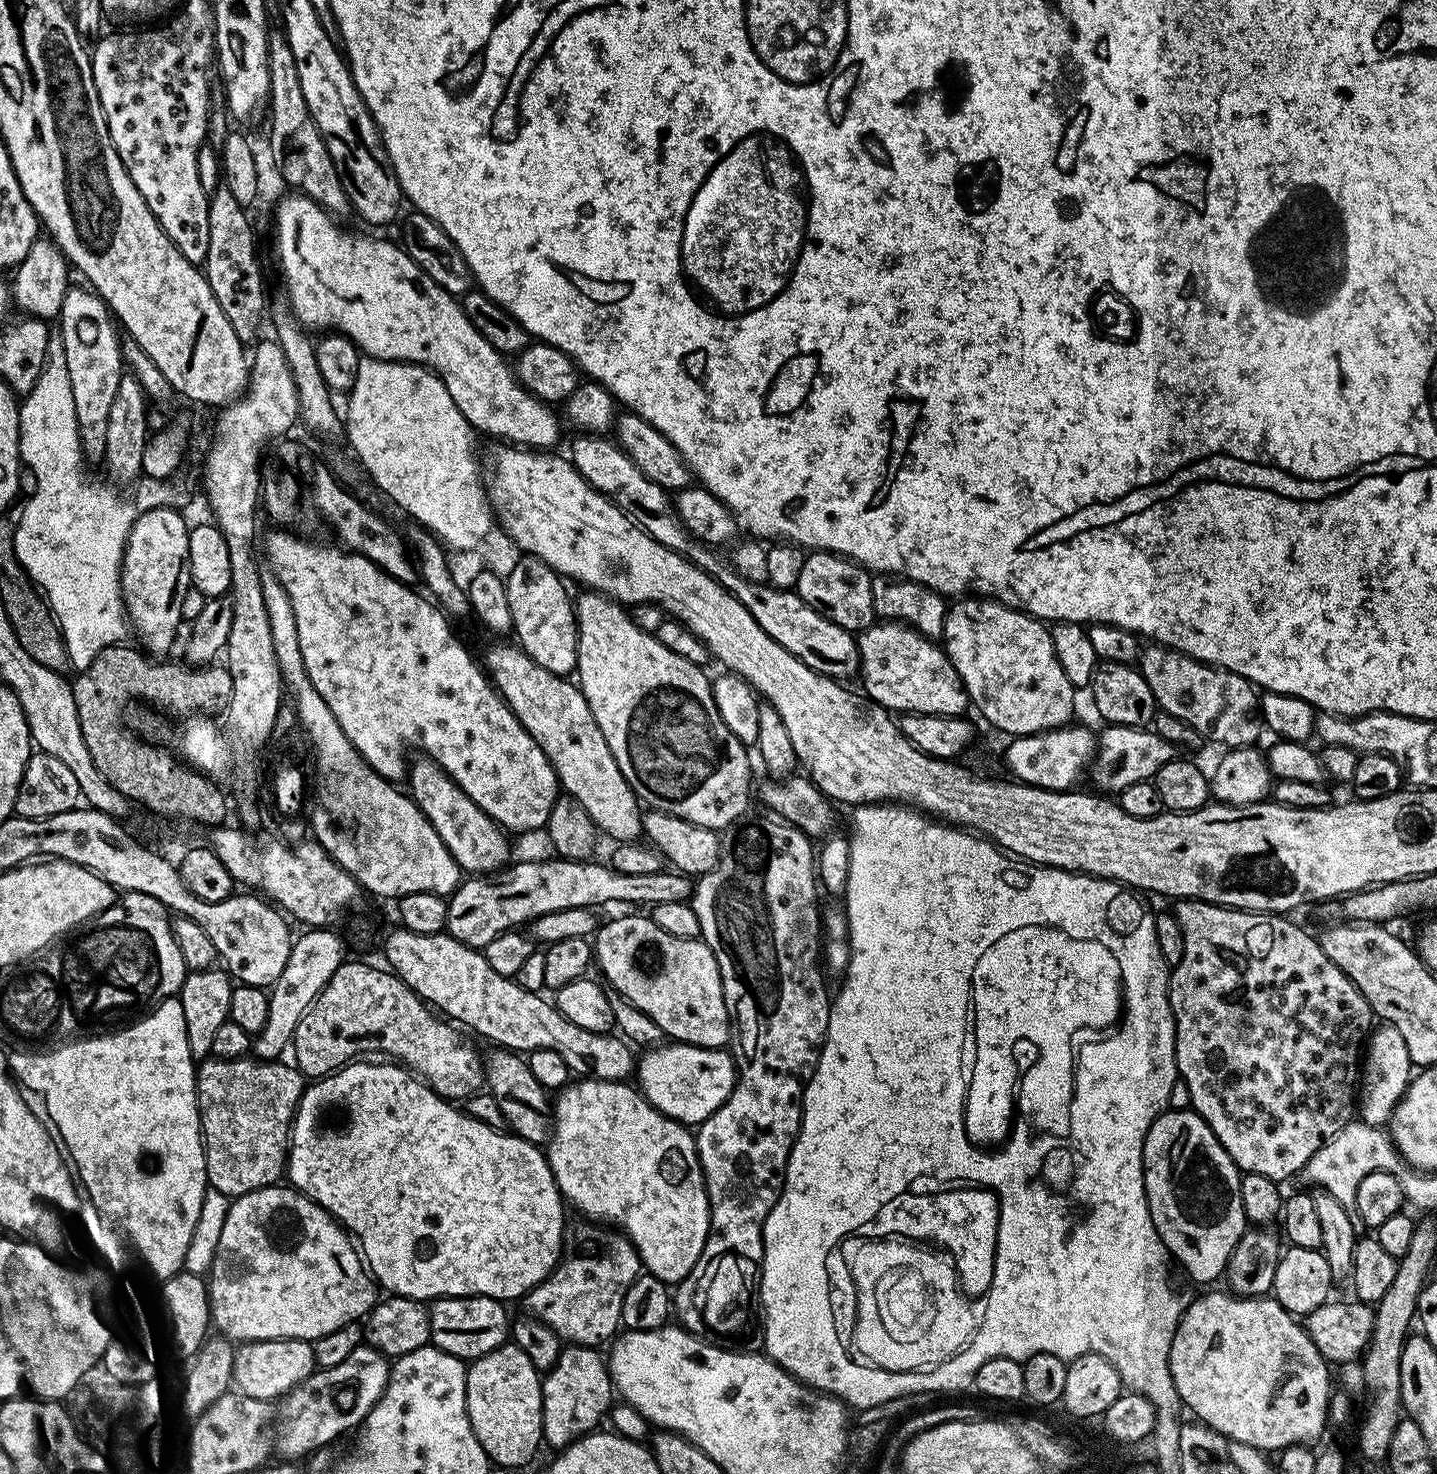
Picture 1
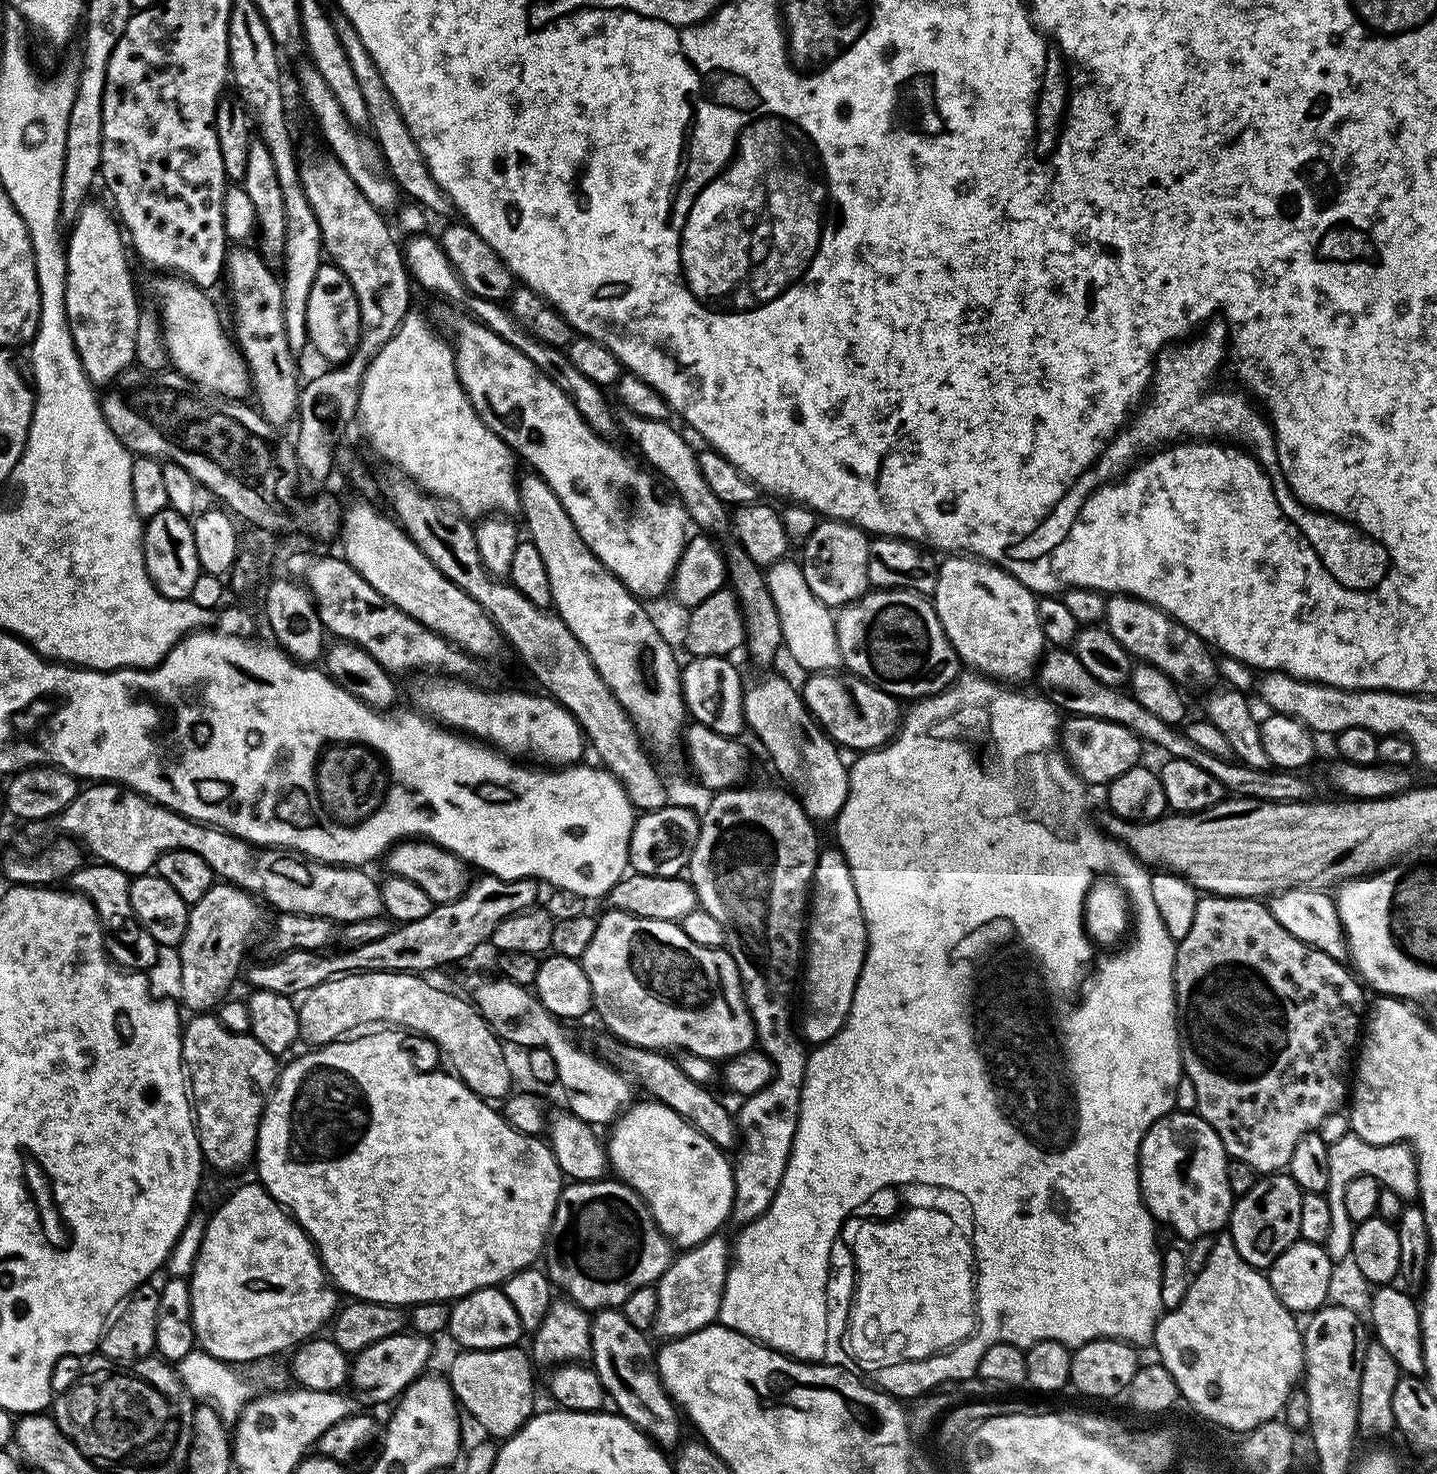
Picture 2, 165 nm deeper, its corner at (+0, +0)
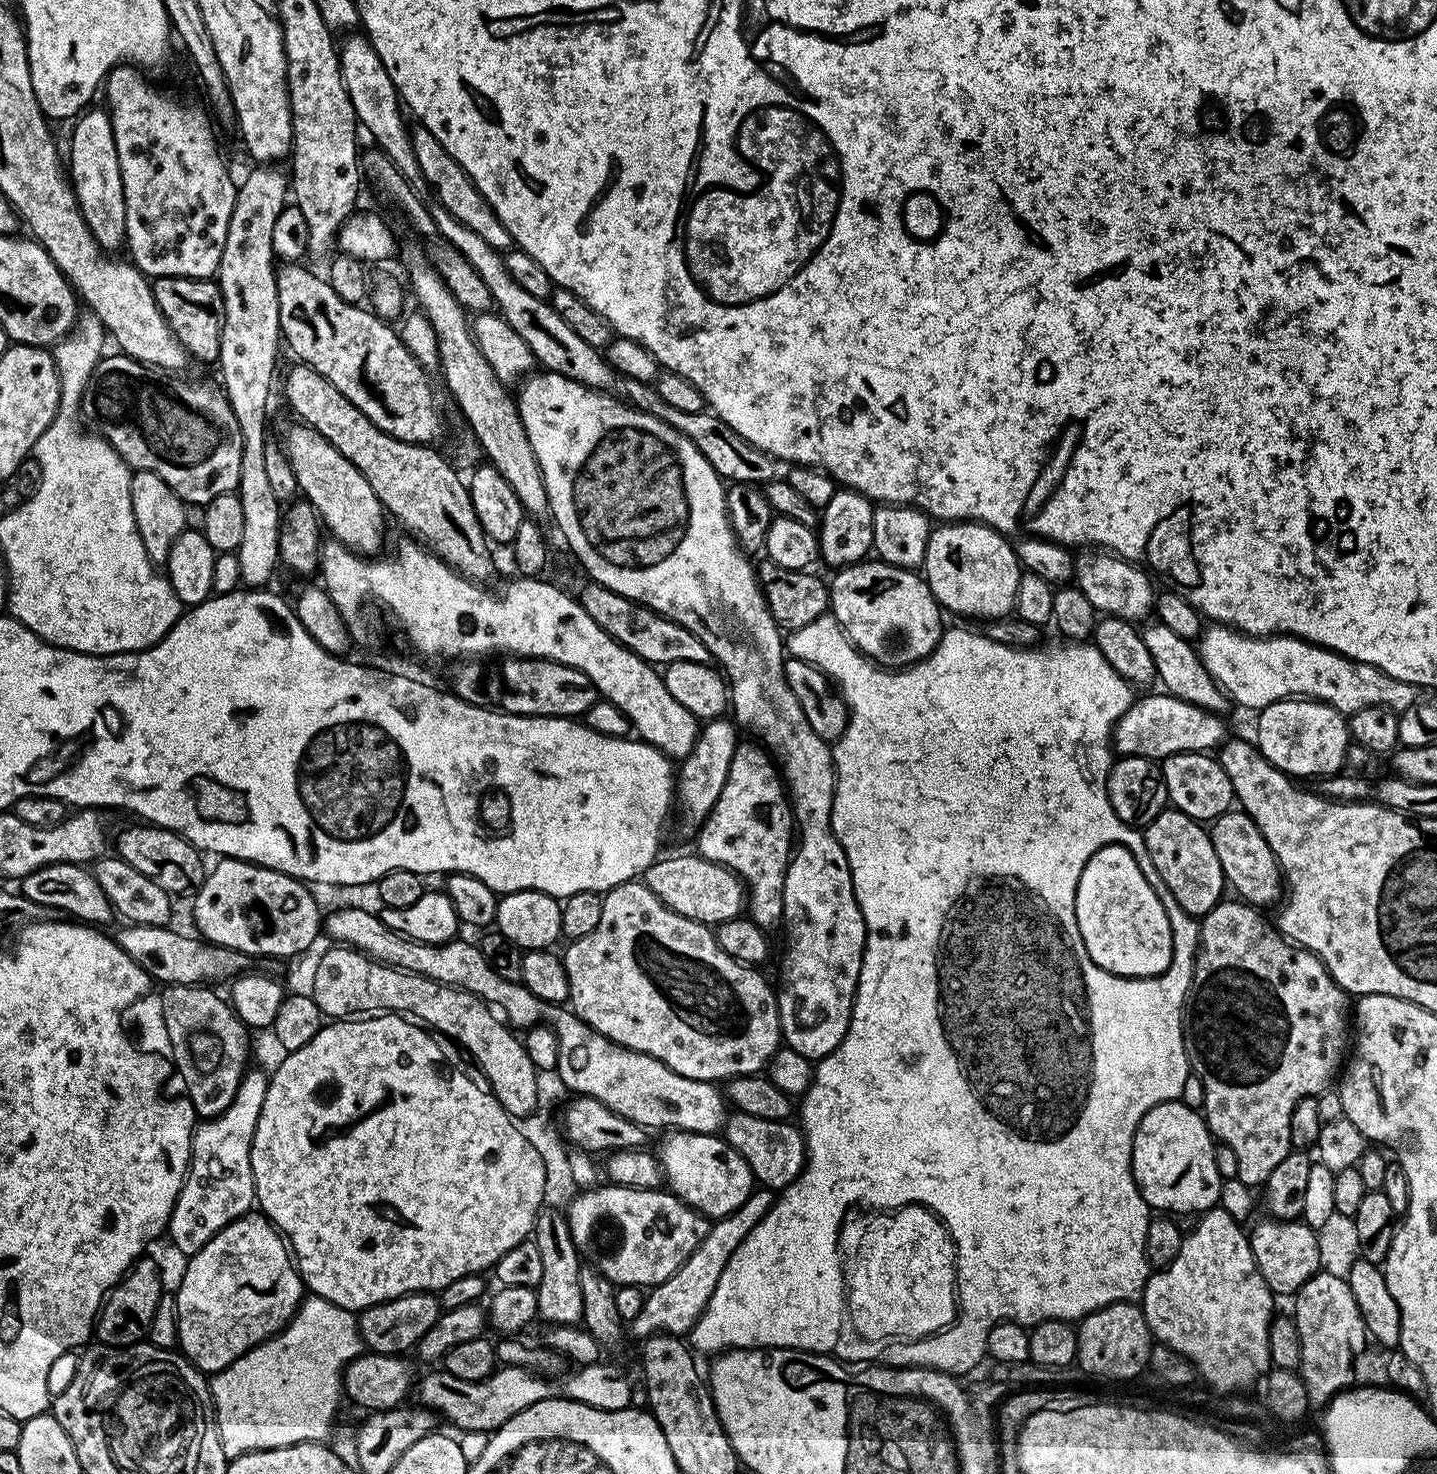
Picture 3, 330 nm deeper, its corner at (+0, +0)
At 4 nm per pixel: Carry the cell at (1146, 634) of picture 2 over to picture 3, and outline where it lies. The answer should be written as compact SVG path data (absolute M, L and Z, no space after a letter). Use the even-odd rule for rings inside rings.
M1093 548L1079 551L1074 562L1076 586L1090 600L1097 613L1118 616L1133 622L1140 622L1146 618L1144 616L1148 607L1152 602L1155 603L1156 592L1152 590L1149 573L1145 569L1113 553L1099 552Z

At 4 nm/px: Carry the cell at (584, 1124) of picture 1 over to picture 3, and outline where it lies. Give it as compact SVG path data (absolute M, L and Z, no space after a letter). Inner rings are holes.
M672 1130L660 1144L658 1159L663 1179L668 1179L667 1187L685 1204L695 1208L702 1216L719 1218L736 1212L754 1191L754 1181L750 1166L719 1135L698 1134Z

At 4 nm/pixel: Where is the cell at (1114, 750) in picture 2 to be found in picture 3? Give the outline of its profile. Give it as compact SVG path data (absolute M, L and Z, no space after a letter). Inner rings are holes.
M1159 694L1133 699L1131 706L1112 730L1112 744L1120 756L1141 756L1163 762L1167 756L1179 752L1211 753L1219 749L1229 735L1225 717L1214 712L1203 712L1177 696Z

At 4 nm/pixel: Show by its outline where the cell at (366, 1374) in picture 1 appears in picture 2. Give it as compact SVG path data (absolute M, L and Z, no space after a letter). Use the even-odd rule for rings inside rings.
M405 1330L390 1338L382 1338L382 1342L374 1342L374 1346L366 1346L366 1350L355 1353L351 1361L351 1387L356 1387L355 1391L365 1401L373 1400L376 1404L395 1401L419 1376L425 1375L427 1368L424 1367L432 1356L432 1344L429 1337Z

